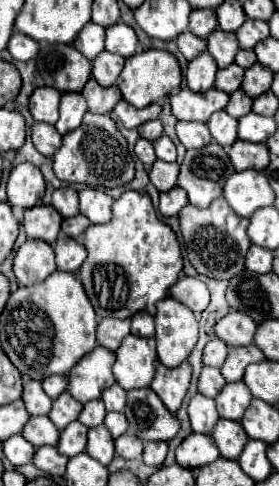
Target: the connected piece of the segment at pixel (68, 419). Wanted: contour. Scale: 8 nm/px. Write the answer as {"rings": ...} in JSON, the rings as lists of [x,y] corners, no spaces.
{"rings":[[[64,391],[64,393],[52,403],[52,411],[50,411],[48,417],[50,417],[52,423],[62,431],[68,423],[72,423],[72,421],[78,419],[82,407],[84,407],[82,403],[78,403],[68,391]]]}

